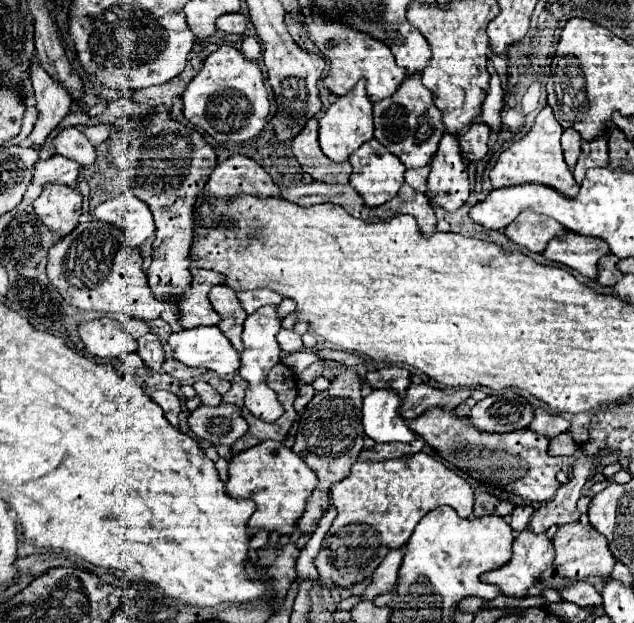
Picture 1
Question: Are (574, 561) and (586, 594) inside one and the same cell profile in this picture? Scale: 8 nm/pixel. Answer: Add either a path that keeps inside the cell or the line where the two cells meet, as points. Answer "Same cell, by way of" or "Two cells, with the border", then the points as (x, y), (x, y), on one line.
Two cells, with the border (558, 590), (577, 581), (589, 582), (600, 590)

